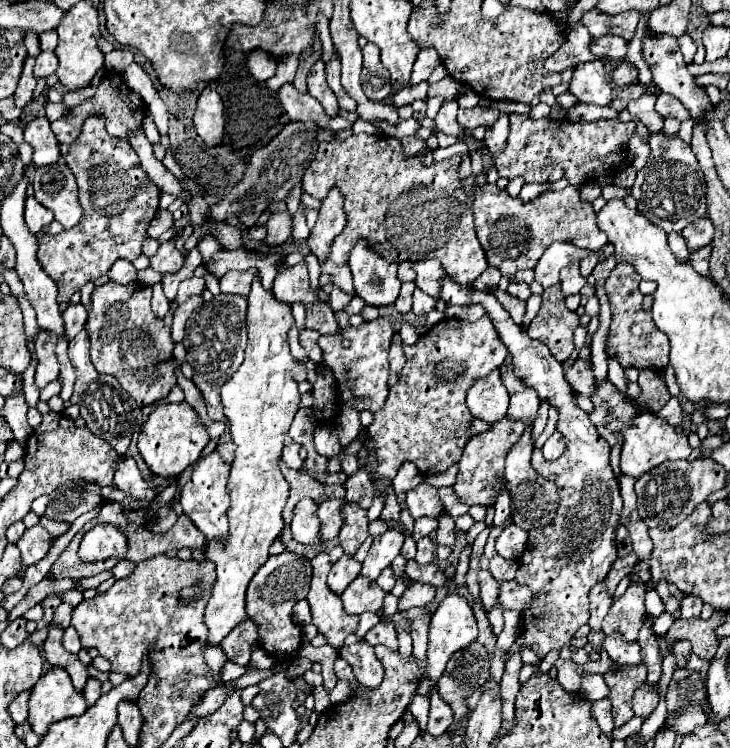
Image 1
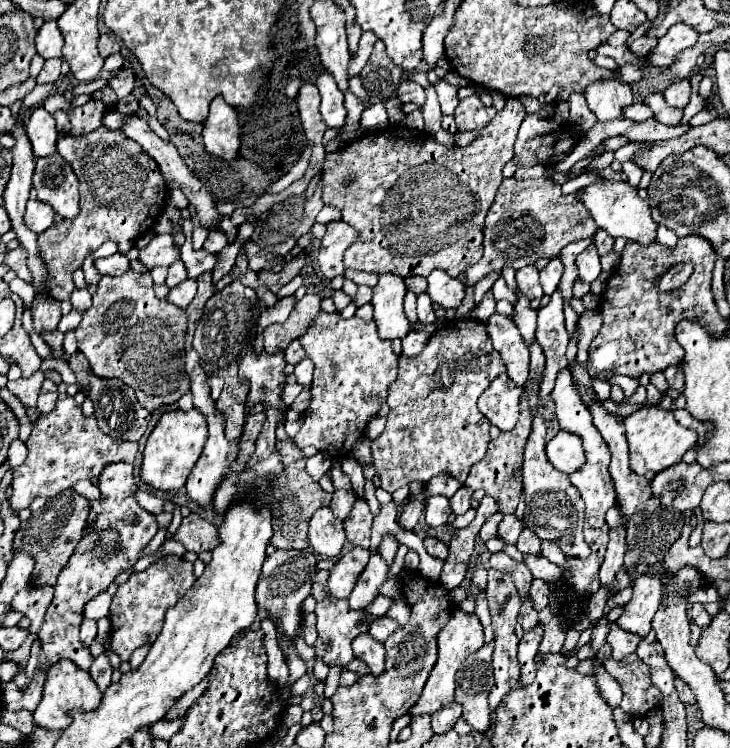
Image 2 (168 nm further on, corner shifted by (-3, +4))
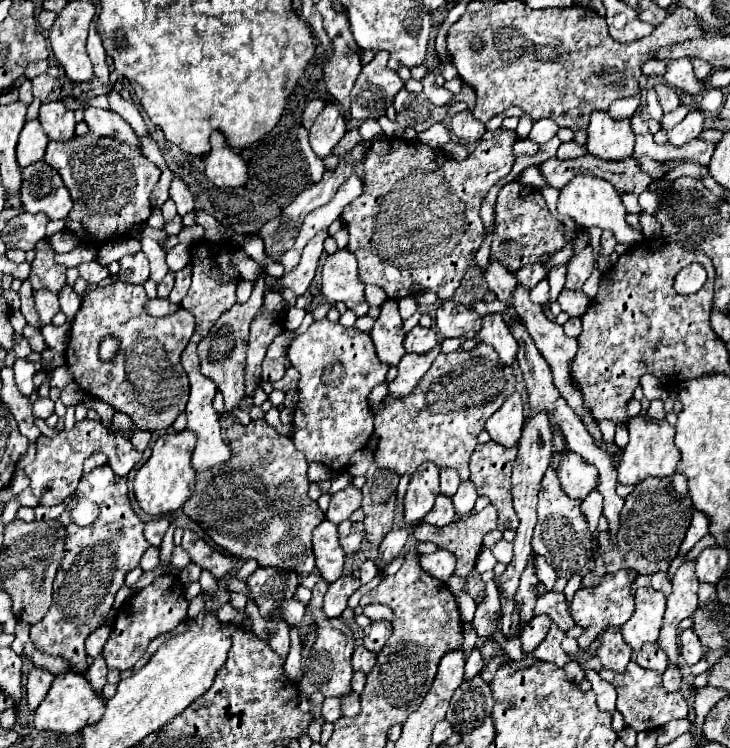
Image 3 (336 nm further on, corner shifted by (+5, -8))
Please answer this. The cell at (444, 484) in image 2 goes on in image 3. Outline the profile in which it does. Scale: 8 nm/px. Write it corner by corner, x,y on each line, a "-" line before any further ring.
442,468
440,470
440,492
446,496
452,496
460,486
460,476
454,468

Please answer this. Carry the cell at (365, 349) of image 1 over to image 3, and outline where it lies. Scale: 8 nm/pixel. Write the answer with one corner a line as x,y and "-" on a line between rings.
328,318
314,322
302,336
298,336
292,346
288,348
288,358
292,366
300,372
298,382
298,404
294,410
294,446
304,452
308,462
320,462
326,464
332,472
344,470
350,456
358,450
362,450
372,432
374,432
374,412
370,412
368,406
368,394
374,386
382,384
386,380
388,368
376,360
376,350
372,348
372,338
366,332
352,328
344,328
340,322
330,322

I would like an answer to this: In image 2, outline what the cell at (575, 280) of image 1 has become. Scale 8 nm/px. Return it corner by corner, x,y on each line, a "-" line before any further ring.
590,244
582,254
578,254
576,258
576,266
578,266
578,272
580,272
580,280
584,282
594,282
600,274
600,256
596,252
596,246

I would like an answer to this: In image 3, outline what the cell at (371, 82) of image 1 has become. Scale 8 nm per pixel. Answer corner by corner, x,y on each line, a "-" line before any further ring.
378,52
372,62
368,62
352,88
352,108
354,120
378,120
392,106
394,96
402,90
404,82
388,66
388,52

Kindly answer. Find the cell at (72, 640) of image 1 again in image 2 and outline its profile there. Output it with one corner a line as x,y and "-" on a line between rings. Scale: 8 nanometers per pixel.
84,618
82,624
80,624
80,642
90,646
94,636
96,636
96,620
86,620

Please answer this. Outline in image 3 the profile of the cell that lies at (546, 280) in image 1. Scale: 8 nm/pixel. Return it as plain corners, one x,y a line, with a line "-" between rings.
542,280
540,284
536,284
536,288
532,288
530,296
532,296
532,302
536,304
548,304
550,302
550,292
548,292
548,280

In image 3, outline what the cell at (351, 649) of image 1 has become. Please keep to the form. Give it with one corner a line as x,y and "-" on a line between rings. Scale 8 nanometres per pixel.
358,646
354,650
354,656
352,656
352,668
354,670
362,670
368,674
374,664
376,664
376,654
368,652
364,646

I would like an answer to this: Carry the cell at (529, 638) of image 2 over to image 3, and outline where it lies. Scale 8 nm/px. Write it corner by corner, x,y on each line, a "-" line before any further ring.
546,614
536,616
530,624
526,624
526,628
524,628
522,634
520,634
522,648
524,648
526,654
532,654
532,652
536,650
536,646
546,638
550,626
552,626
552,620
550,620
550,616
546,616

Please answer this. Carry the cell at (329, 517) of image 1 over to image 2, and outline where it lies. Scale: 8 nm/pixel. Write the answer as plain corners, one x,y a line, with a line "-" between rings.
336,490
334,498
332,498
332,504
330,504
334,516
340,518
340,520
344,520
348,516
354,500
356,500
356,496
352,492
348,492
348,490

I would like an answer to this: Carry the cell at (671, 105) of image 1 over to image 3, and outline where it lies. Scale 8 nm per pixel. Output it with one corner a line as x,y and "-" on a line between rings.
656,84
654,90
658,94
658,102
660,102
660,106
662,106
664,112
674,112
680,106
680,98
678,98
678,94
676,94
674,88
670,88
666,84

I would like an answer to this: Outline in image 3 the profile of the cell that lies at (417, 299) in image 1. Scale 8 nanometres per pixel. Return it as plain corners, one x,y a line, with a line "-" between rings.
422,326
412,328
404,340
404,348
408,354
424,354
436,346
438,346
436,332
432,328
422,328

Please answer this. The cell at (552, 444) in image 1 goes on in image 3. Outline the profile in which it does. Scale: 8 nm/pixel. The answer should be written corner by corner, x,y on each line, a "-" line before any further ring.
568,452
568,456
564,456
558,468
558,476
564,492
570,498
578,498
578,500
584,500
584,496
594,492
600,482
598,470
588,462
584,462
576,452

